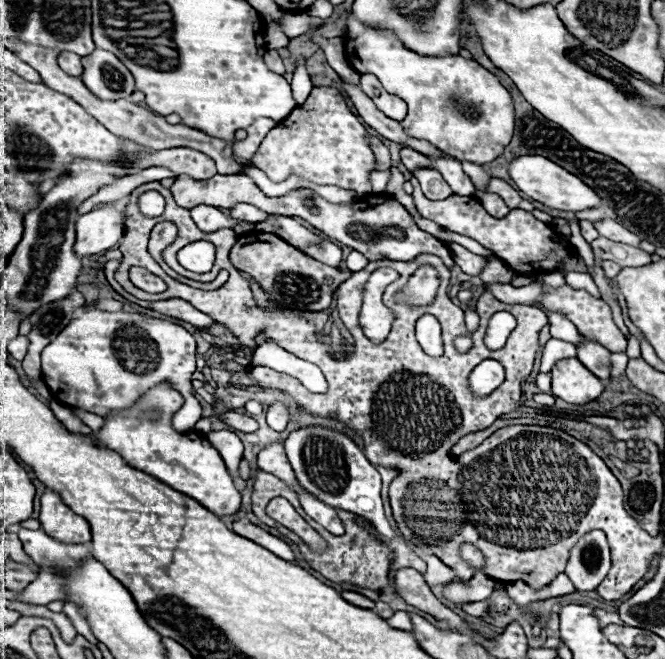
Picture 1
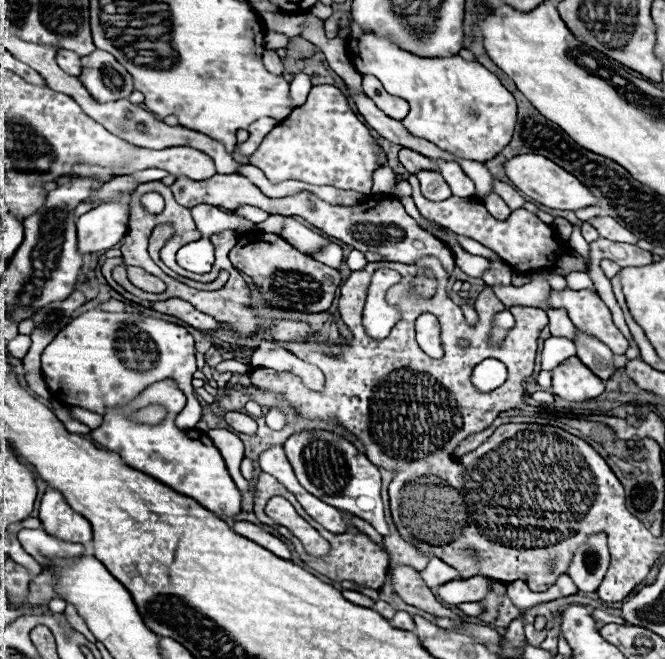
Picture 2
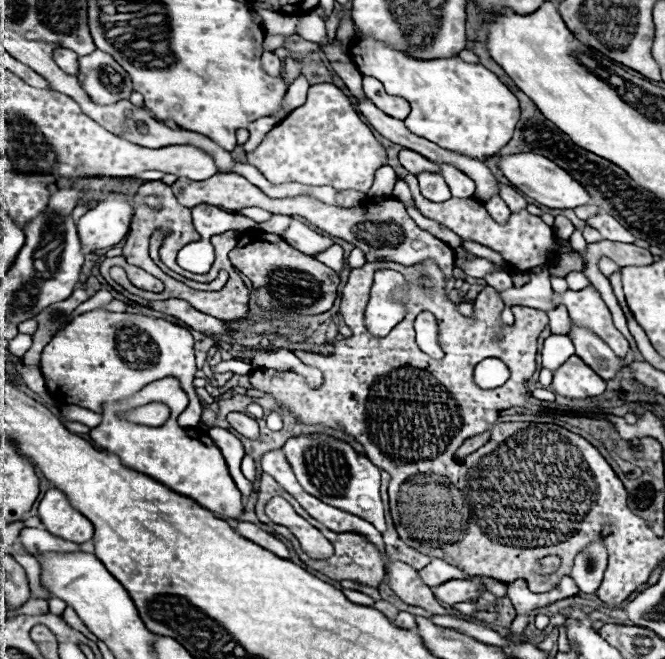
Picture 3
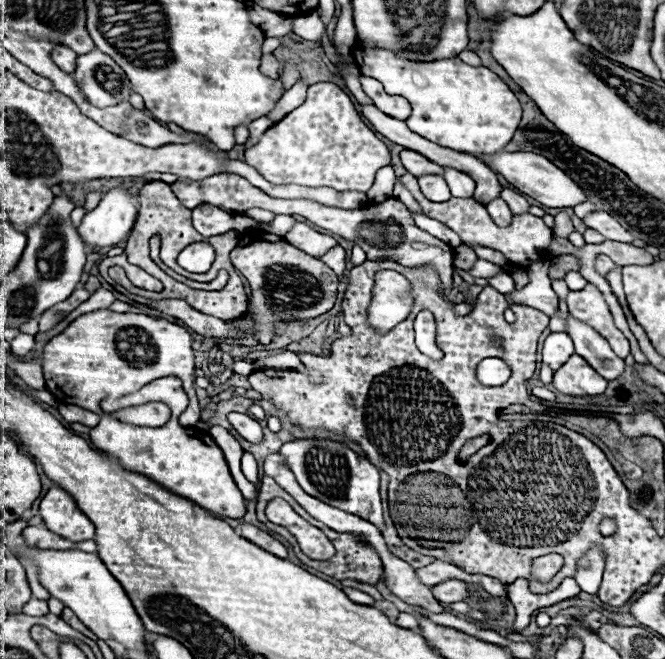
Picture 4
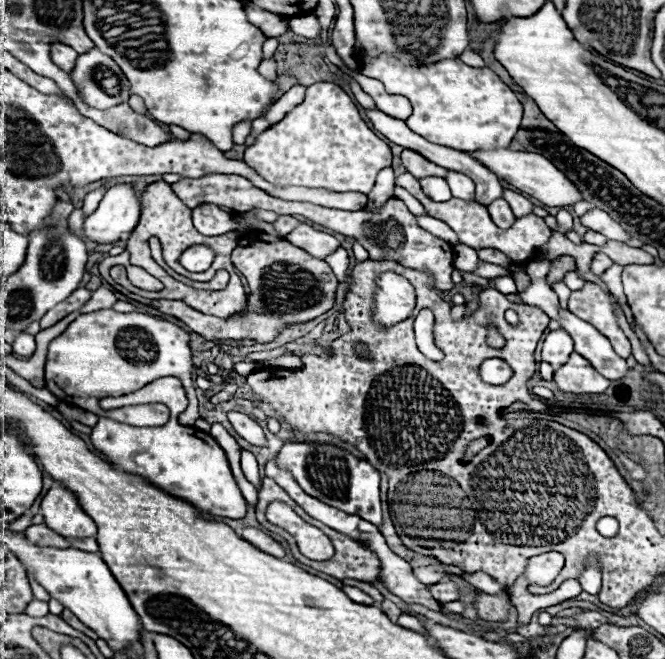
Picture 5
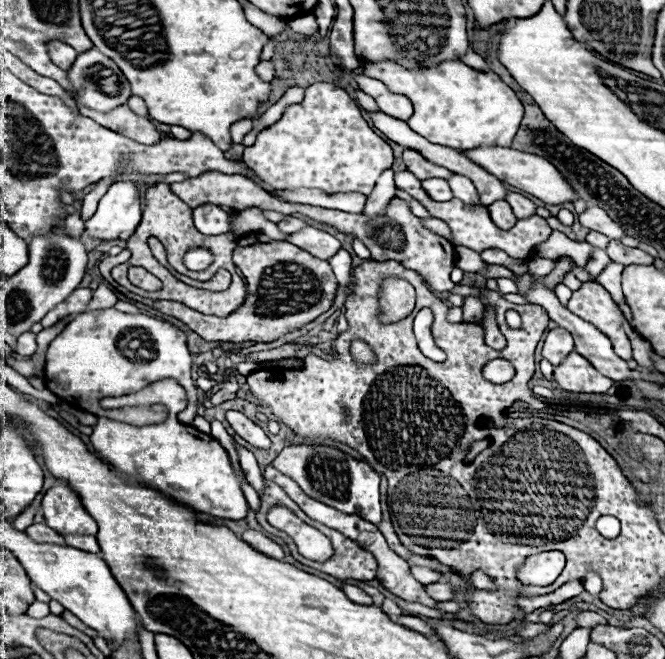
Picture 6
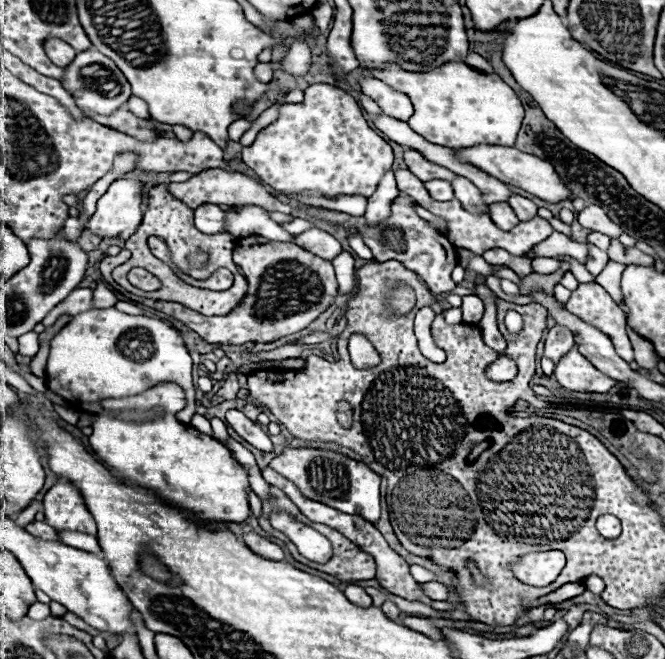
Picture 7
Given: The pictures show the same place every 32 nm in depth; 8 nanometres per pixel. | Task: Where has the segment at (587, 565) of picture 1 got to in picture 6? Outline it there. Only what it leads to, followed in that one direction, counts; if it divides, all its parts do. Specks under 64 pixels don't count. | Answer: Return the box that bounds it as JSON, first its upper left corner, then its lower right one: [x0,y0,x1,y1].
[580,572,602,596]

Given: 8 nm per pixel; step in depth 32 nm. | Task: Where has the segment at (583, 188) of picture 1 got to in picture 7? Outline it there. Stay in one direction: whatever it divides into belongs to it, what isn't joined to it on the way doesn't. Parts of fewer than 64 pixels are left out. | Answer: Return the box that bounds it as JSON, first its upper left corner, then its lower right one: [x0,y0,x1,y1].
[454,144,568,202]

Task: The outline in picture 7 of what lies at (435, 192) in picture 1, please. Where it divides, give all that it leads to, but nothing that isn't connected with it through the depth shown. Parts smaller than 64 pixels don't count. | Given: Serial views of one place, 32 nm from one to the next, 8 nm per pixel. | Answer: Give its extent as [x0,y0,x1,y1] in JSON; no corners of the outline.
[426,180,454,201]

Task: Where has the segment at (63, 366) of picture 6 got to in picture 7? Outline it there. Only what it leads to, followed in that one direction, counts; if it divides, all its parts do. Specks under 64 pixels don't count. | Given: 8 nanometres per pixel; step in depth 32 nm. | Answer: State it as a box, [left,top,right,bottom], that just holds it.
[46,308,196,424]

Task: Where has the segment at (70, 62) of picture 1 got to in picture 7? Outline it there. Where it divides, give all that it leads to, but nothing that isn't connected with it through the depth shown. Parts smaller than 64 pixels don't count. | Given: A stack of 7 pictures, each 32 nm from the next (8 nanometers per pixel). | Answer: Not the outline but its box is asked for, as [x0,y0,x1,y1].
[44,38,76,68]

